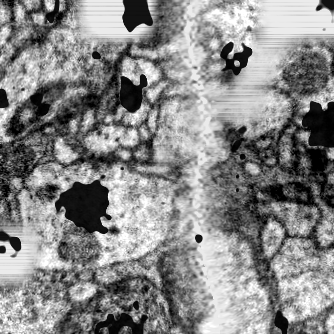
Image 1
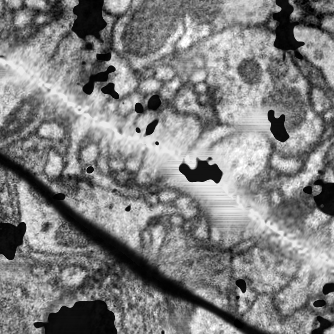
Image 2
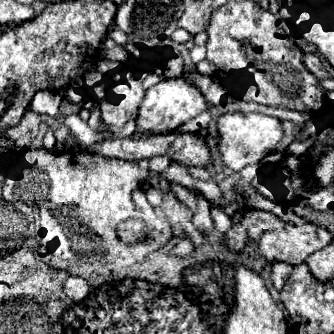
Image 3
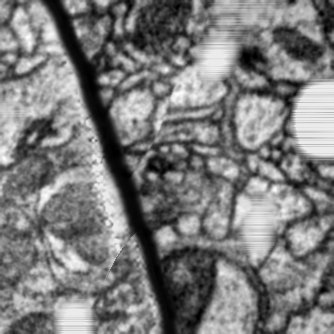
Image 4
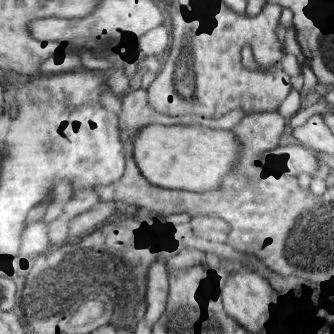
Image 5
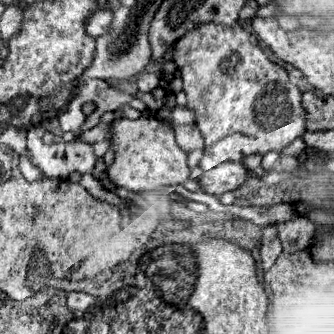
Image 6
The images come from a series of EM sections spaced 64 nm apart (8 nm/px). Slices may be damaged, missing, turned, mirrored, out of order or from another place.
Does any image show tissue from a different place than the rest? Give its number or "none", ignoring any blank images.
5

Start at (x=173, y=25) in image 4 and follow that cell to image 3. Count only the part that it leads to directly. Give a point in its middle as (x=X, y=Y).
(x=151, y=16)

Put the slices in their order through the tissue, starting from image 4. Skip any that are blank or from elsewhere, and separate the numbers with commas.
4, 3, 2, 1, 6

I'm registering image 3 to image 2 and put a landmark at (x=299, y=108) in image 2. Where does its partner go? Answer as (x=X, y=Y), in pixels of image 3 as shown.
(x=305, y=80)

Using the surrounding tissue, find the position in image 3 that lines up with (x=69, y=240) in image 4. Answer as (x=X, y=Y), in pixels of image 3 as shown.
(x=57, y=227)

